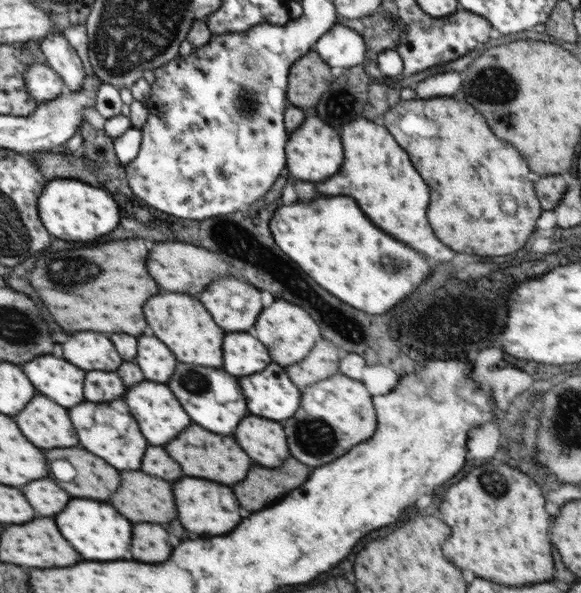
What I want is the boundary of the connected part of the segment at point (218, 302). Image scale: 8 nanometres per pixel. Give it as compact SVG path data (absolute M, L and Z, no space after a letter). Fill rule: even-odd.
M220 276L220 281L212 280L200 301L212 309L212 317L228 331L248 331L262 311L260 291L236 277Z

